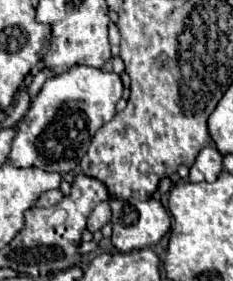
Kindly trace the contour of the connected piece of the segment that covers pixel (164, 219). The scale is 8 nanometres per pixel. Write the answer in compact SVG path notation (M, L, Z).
M110 199L112 245L118 251L142 249L158 243L170 231L170 215L160 201Z

